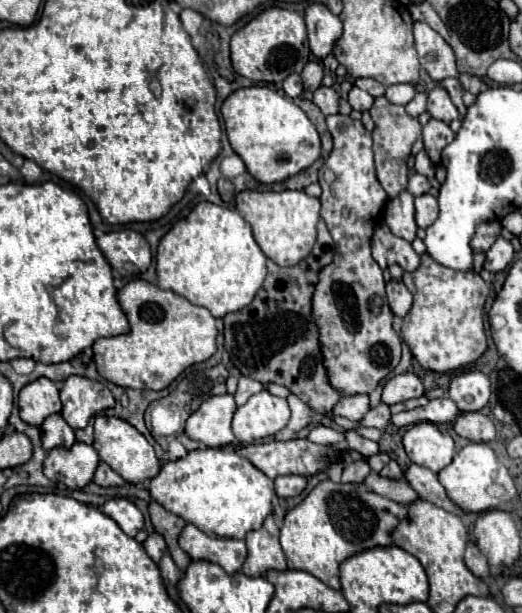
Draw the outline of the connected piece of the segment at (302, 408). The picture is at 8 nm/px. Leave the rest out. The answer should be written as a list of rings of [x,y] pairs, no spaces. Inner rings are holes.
[[[291,394],[291,396],[287,398],[287,402],[289,402],[289,408],[291,408],[291,420],[289,420],[287,428],[299,432],[299,430],[303,430],[303,428],[309,424],[309,420],[321,420],[321,414],[315,414],[315,412],[313,412],[305,402],[301,402],[297,396]]]

